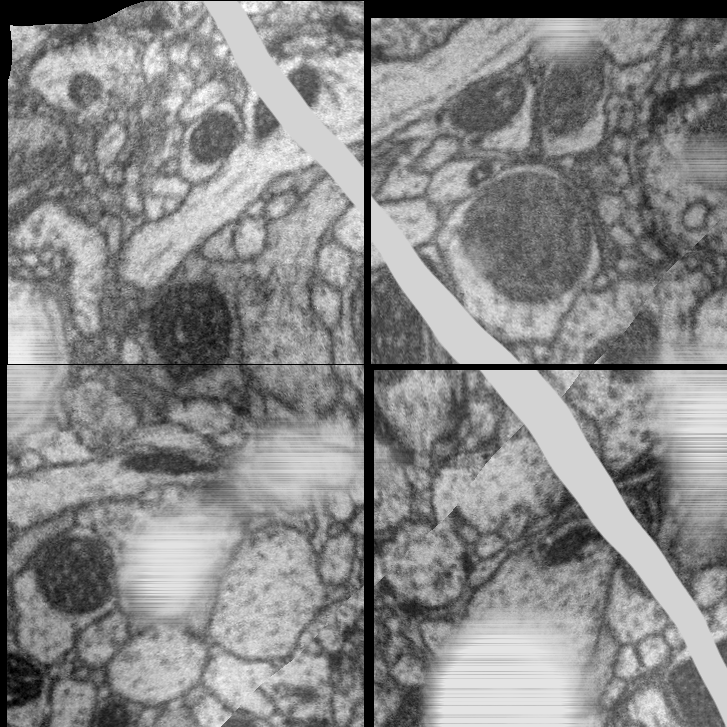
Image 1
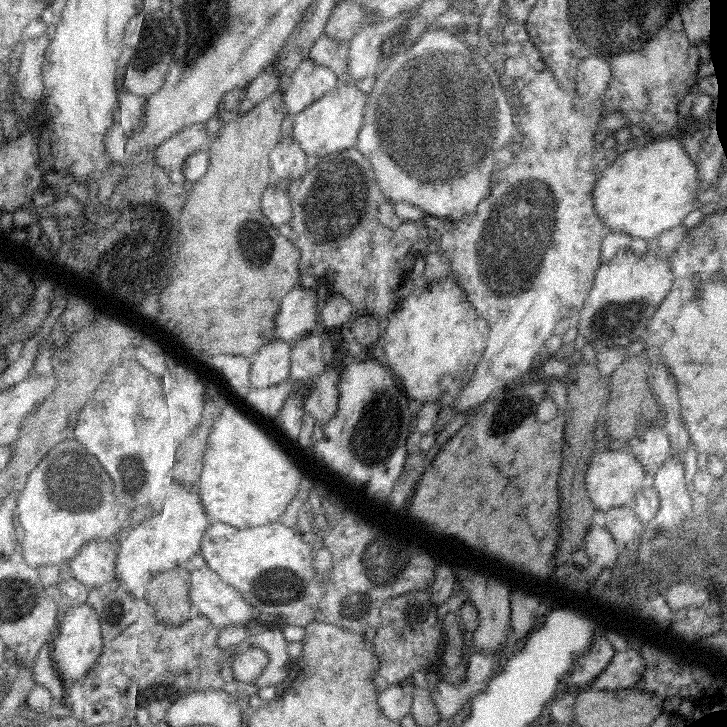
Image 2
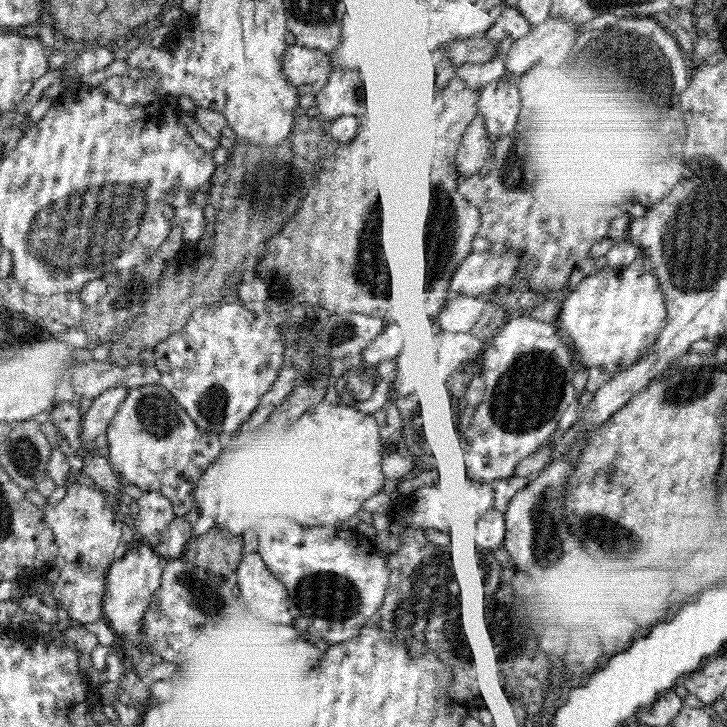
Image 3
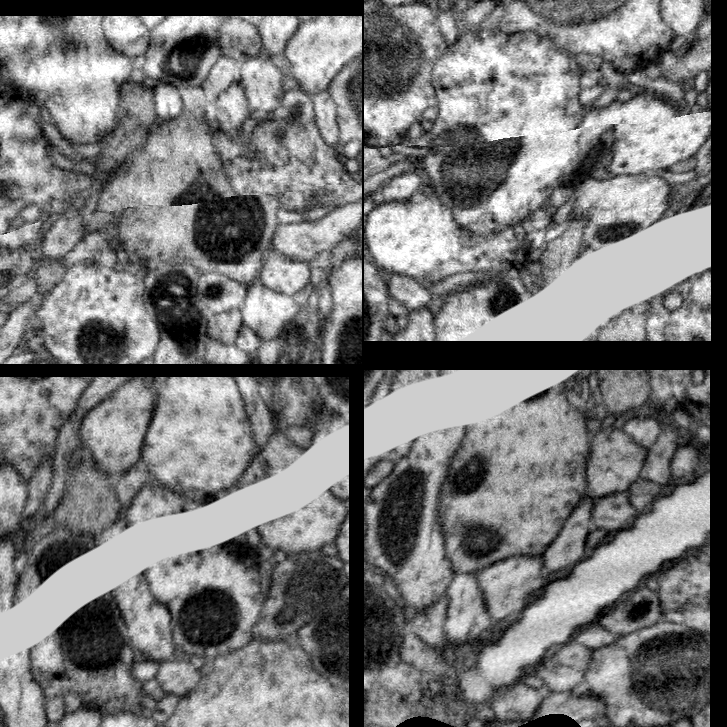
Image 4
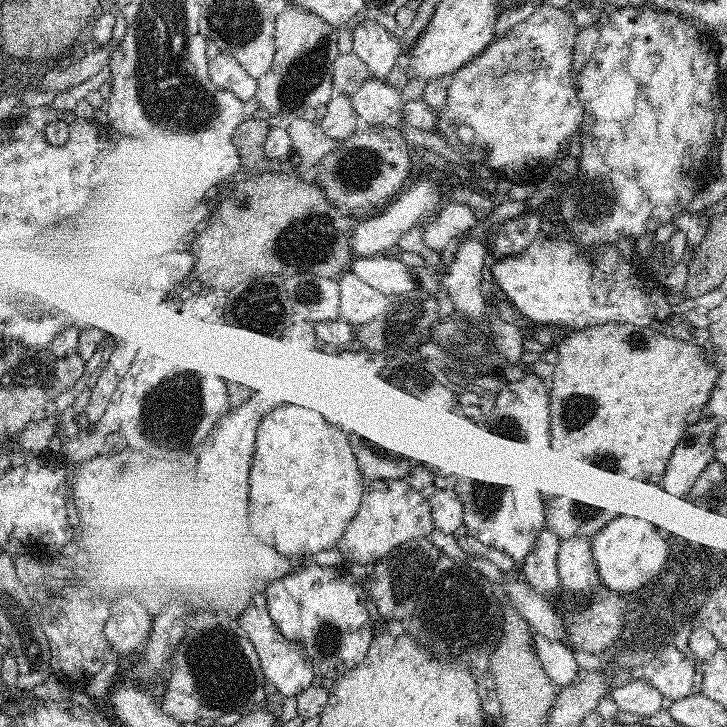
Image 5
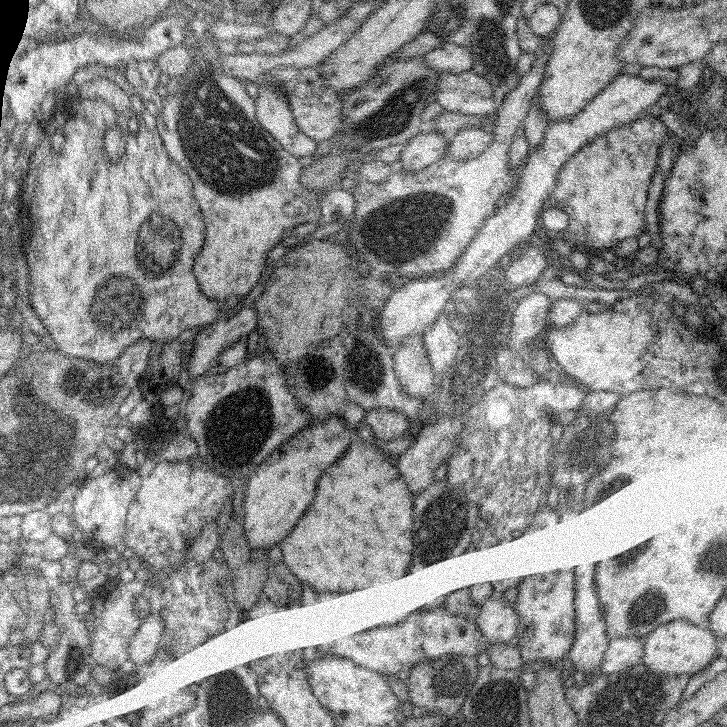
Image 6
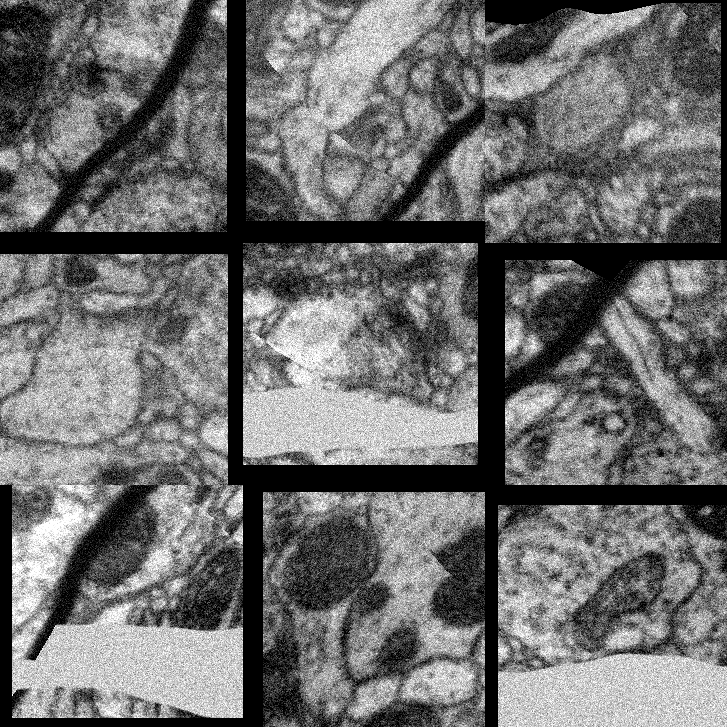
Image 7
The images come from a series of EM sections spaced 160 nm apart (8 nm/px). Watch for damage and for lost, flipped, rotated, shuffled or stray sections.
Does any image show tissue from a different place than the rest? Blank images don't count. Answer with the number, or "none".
none

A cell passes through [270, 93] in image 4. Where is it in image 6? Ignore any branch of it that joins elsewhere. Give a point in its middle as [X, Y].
[470, 143]

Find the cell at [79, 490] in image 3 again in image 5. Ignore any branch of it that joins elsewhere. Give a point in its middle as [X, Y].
[74, 622]

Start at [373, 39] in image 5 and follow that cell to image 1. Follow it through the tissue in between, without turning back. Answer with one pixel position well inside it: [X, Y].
[404, 183]

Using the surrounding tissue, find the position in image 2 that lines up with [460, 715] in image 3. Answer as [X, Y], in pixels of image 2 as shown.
[419, 702]

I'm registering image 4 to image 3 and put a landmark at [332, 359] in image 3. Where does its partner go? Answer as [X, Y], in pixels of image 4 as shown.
[190, 321]

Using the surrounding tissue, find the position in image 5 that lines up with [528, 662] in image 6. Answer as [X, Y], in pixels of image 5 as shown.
[490, 540]

